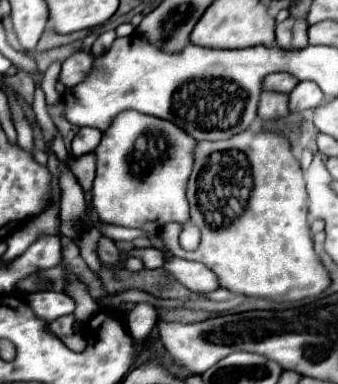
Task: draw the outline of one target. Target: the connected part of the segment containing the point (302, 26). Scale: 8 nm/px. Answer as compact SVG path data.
M289 17L277 25L277 45L285 49L301 49L307 47L307 19Z

